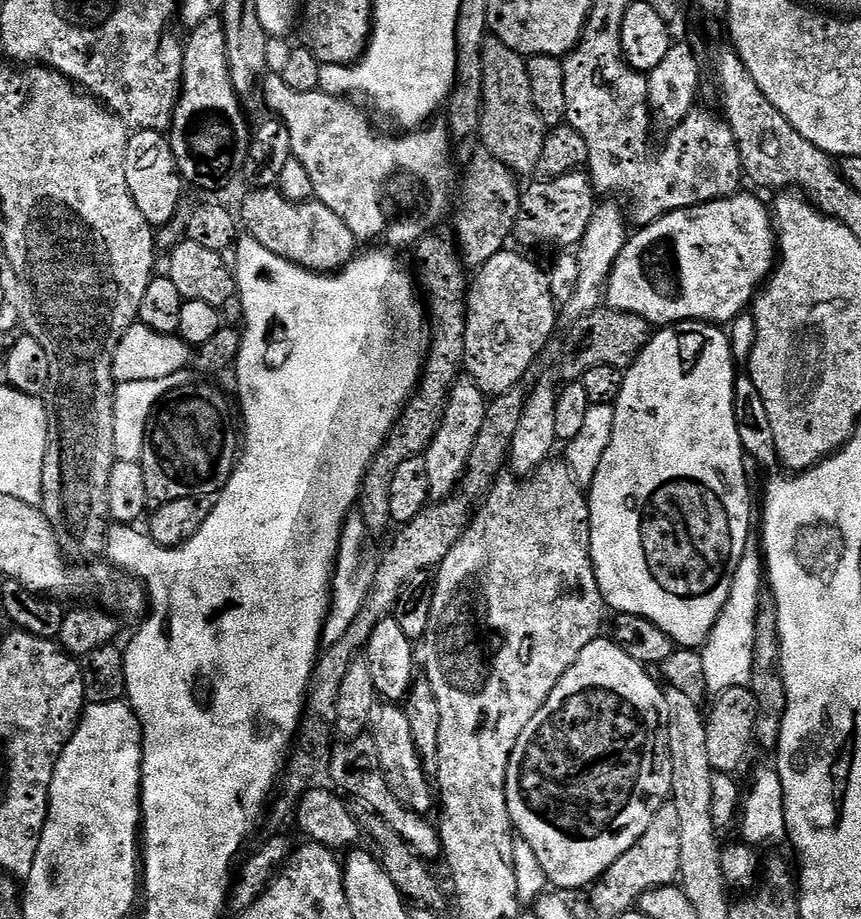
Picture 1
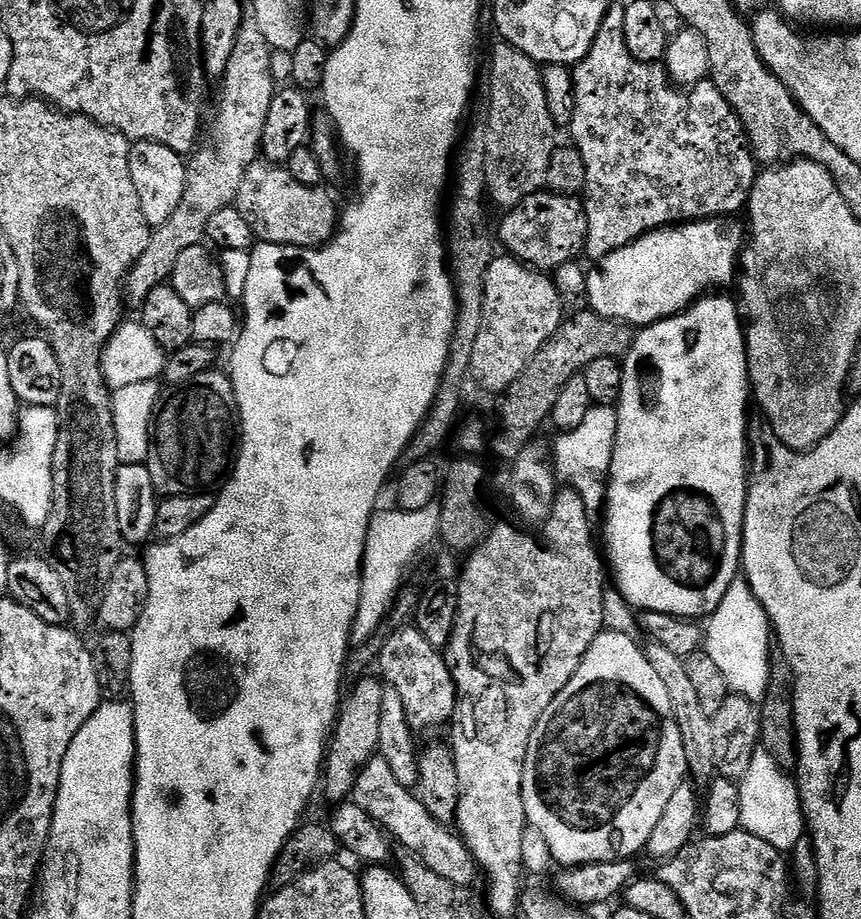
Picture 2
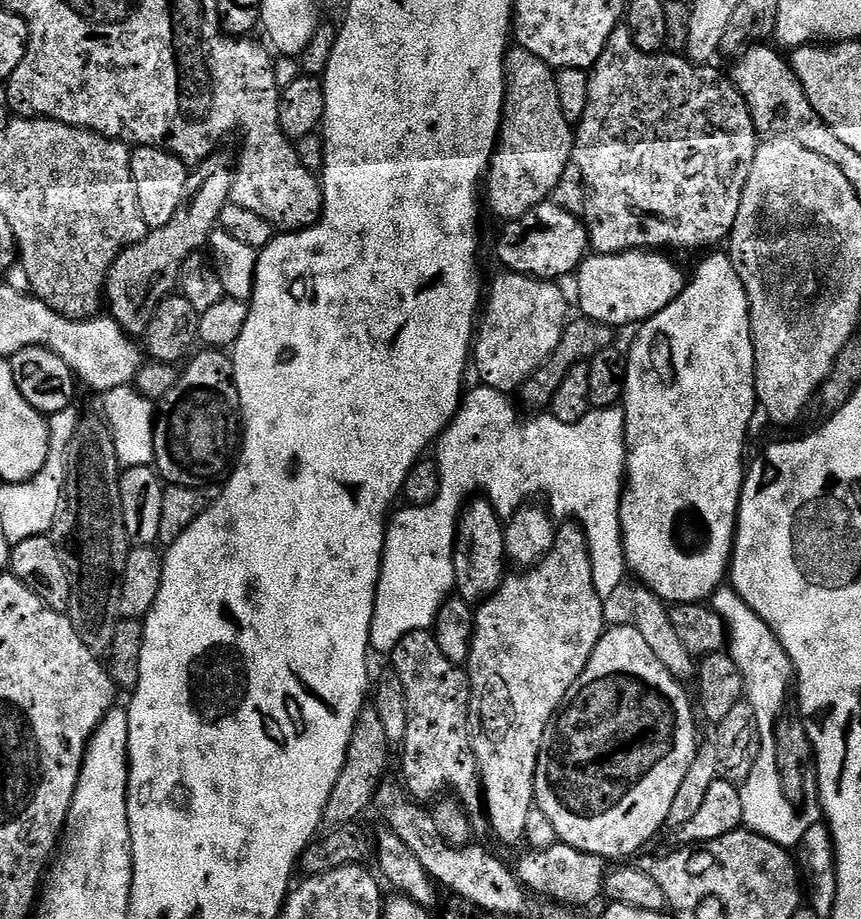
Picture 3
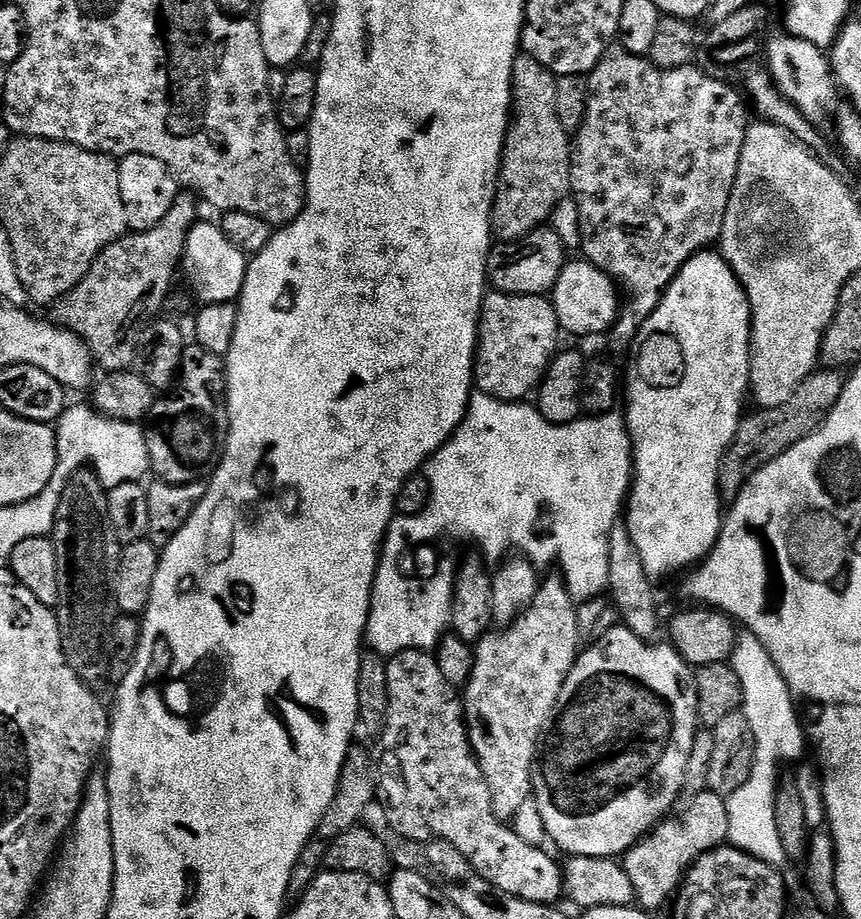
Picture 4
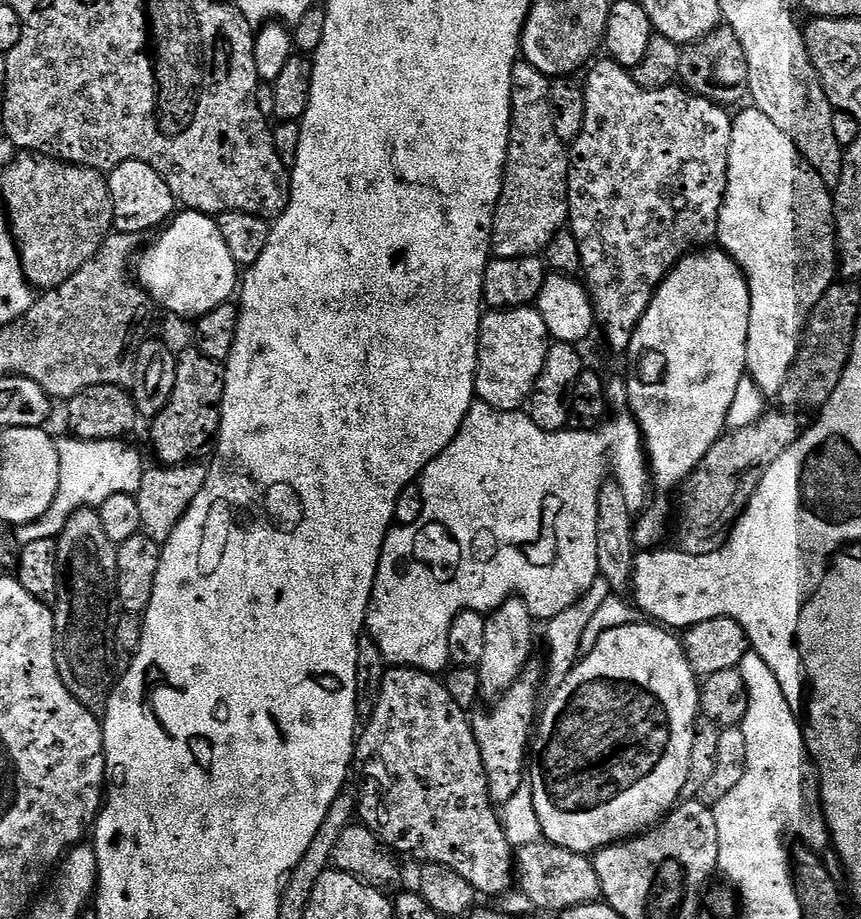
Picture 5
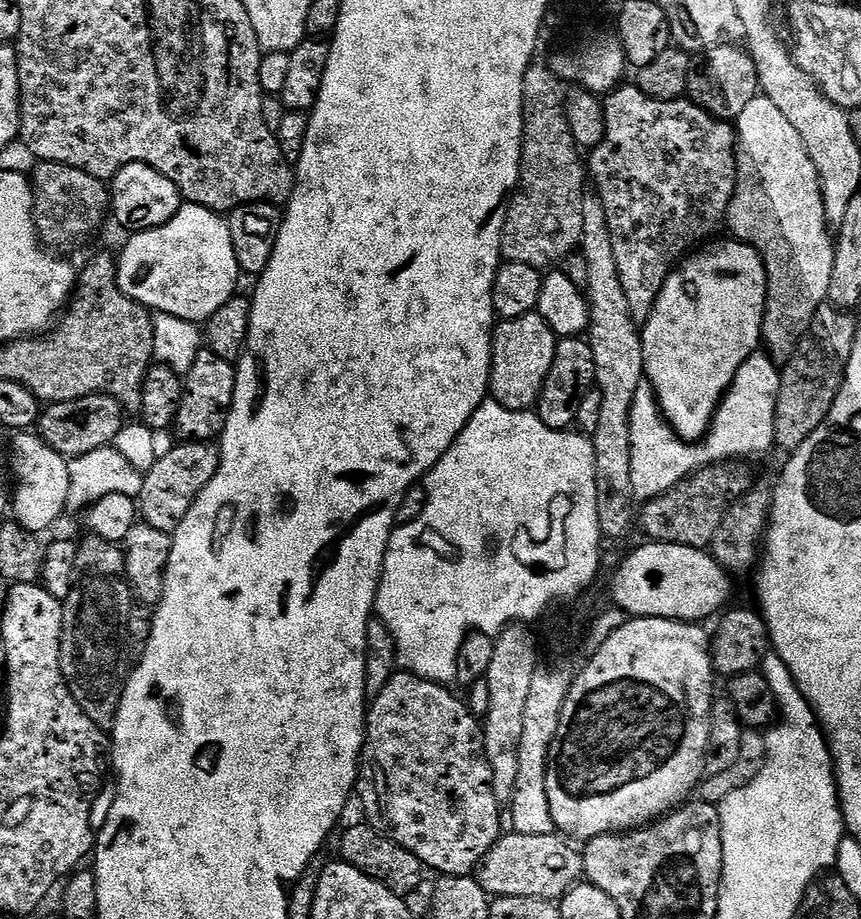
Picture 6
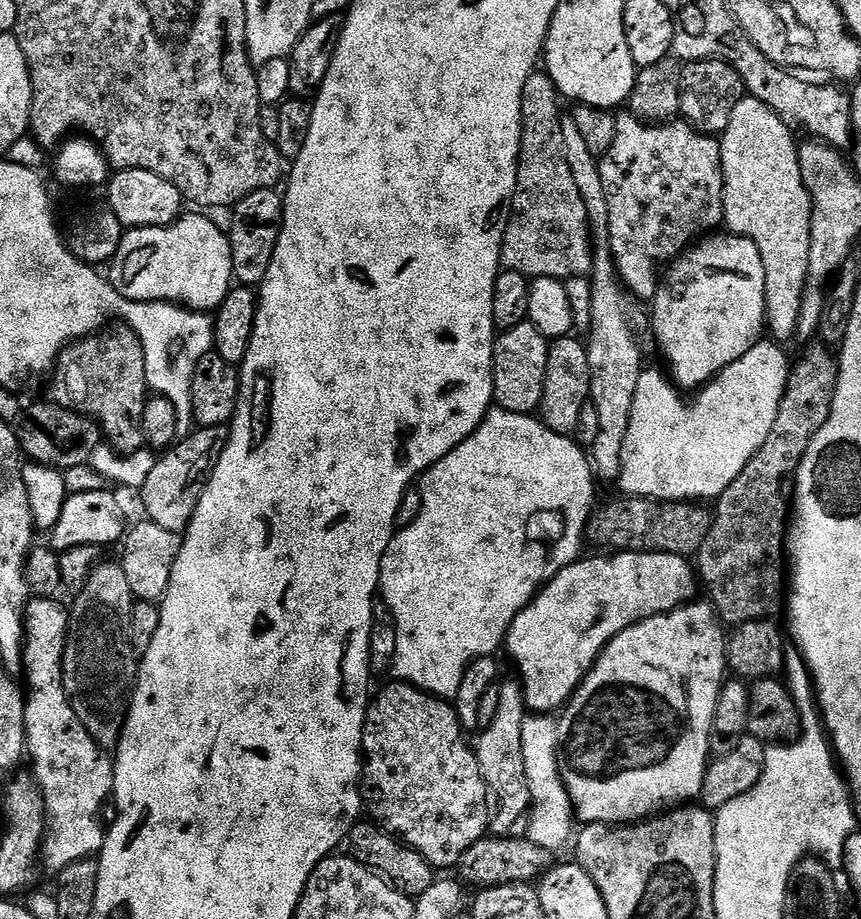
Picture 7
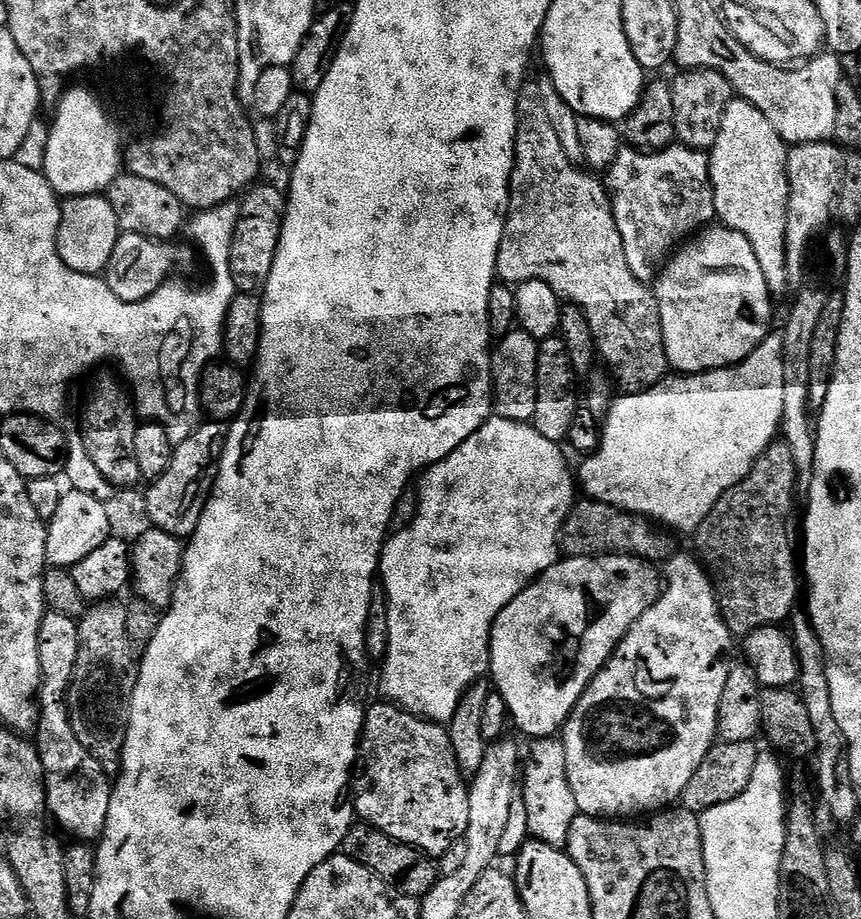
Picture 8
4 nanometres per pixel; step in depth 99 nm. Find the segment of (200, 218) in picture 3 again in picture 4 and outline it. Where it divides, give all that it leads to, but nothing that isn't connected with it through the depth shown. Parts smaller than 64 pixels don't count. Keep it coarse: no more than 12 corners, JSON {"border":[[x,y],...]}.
{"border":[[191,191],[106,246],[56,301],[99,367],[137,363],[188,235]]}

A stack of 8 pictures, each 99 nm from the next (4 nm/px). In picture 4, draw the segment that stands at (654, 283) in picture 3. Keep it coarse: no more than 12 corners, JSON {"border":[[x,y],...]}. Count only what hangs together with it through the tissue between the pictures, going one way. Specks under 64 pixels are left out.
{"border":[[587,260],[565,263],[550,299],[567,335],[607,333],[622,300]]}

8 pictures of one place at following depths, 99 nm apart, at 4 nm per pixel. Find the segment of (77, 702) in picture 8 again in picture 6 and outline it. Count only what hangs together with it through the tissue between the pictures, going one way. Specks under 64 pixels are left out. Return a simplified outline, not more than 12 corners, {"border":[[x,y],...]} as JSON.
{"border":[[76,545],[60,665],[111,729],[130,675],[120,631],[134,593],[124,549]]}

